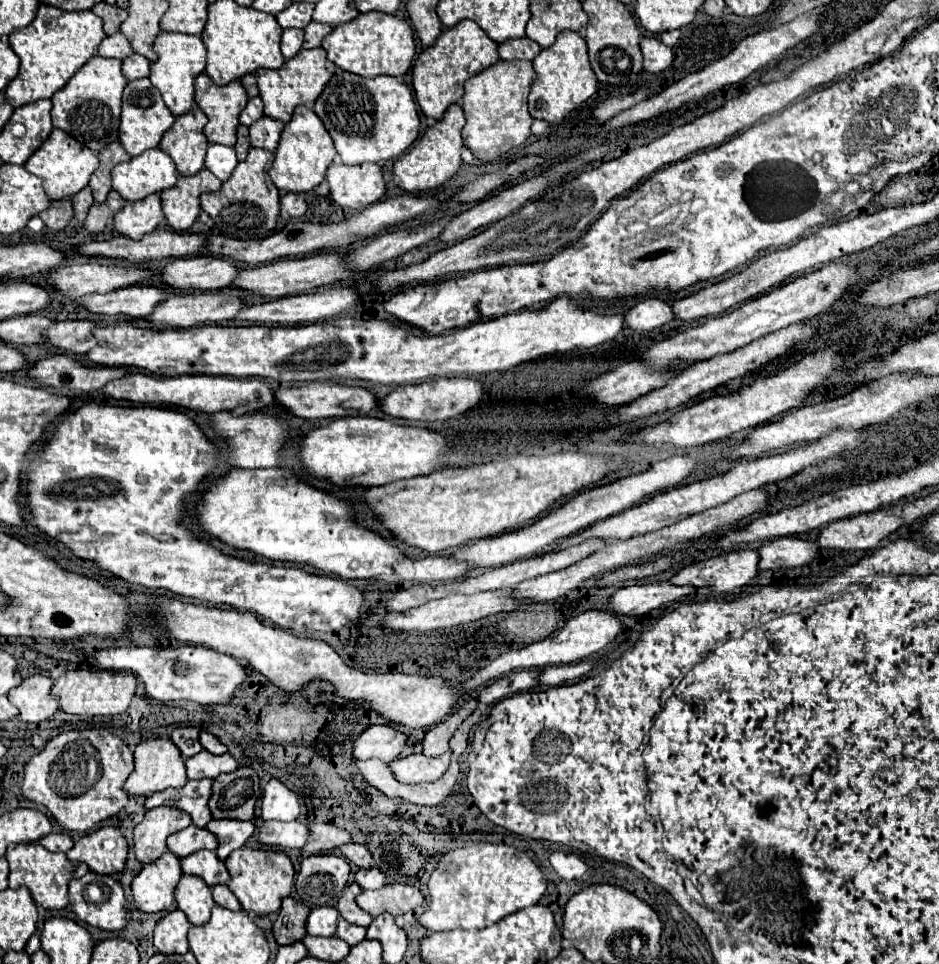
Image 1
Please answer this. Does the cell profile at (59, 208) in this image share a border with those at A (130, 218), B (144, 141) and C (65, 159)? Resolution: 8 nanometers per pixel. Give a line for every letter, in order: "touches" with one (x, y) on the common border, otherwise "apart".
A: apart
B: apart
C: touches (60, 199)

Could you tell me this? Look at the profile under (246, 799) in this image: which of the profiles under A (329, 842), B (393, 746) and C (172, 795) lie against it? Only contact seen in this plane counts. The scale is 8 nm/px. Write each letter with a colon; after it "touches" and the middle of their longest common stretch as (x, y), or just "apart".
A: apart
B: apart
C: touches (208, 799)

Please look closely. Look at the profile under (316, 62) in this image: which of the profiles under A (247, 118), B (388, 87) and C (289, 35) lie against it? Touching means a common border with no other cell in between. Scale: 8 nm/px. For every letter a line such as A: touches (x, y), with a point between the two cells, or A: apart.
A: touches (263, 104)
B: touches (323, 88)
C: touches (294, 55)

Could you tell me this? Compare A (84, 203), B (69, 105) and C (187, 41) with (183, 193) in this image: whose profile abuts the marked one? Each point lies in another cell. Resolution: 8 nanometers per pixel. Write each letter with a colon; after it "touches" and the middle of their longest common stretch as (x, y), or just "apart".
A: apart
B: apart
C: apart

